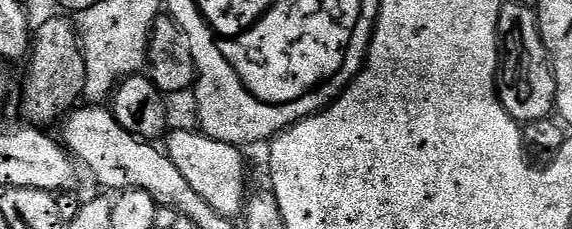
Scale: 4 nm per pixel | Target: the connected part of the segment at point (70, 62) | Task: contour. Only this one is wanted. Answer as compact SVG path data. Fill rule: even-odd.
M69 16L51 19L32 33L30 70L22 89L22 113L26 116L23 118L35 127L50 127L46 125L52 124L57 117L65 118L84 97L85 55L75 22L66 17Z

